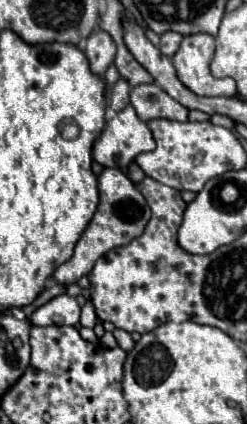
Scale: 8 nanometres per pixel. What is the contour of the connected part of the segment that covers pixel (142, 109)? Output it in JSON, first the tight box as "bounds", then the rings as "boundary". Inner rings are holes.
{"bounds":[130,84,188,122],"boundary":[[[156,84],[134,86],[130,92],[130,104],[136,108],[136,114],[144,122],[158,118],[178,120],[178,122],[188,120],[188,108],[184,108],[172,96],[162,92],[162,88]]]}

